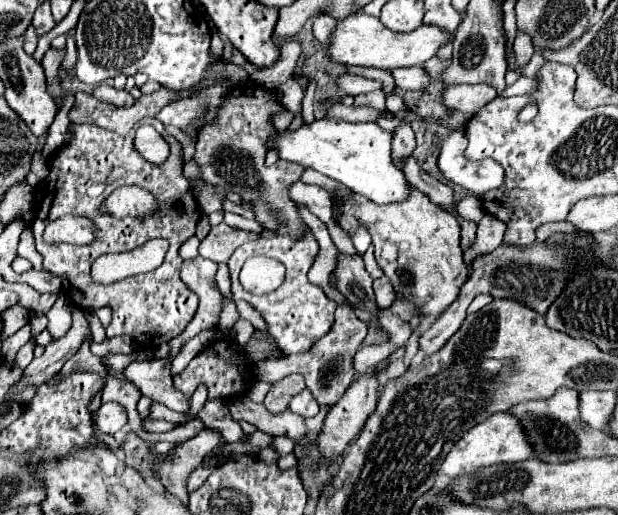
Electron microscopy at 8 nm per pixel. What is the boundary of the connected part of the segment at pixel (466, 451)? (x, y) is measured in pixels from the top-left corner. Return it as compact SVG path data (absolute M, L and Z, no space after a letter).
M498 412L498 414L490 416L488 420L476 424L474 428L470 428L452 446L446 460L442 462L442 472L448 478L468 476L470 472L476 472L482 466L490 466L490 464L498 464L498 462L522 462L530 456L534 456L534 452L532 452L528 440L522 438L522 426L514 420L514 416L510 416L506 412Z

